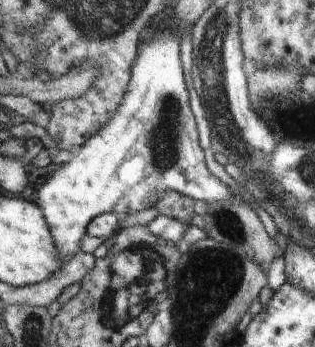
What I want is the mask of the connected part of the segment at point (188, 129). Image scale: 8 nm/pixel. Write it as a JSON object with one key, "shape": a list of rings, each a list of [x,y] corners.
{"shape":[[[148,27],[143,31],[142,42],[138,45],[138,57],[132,66],[129,87],[126,89],[122,105],[115,115],[80,147],[79,153],[55,171],[47,183],[39,188],[37,195],[41,206],[38,206],[50,227],[60,258],[65,261],[77,248],[80,249],[81,239],[87,234],[91,221],[98,215],[115,212],[119,217],[126,217],[139,213],[155,206],[164,194],[170,191],[207,203],[243,200],[217,177],[213,177],[205,167],[203,149],[199,145],[197,127],[189,109],[187,87],[183,81],[183,69],[179,61],[179,39],[167,29],[159,31]]]}

